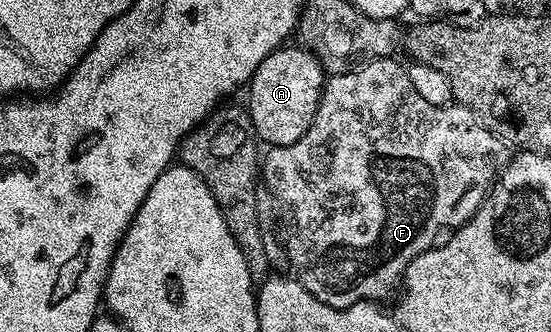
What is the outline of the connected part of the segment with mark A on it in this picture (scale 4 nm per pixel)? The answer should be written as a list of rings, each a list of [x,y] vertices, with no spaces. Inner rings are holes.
[[[285,44],[271,52],[253,78],[247,84],[249,119],[253,121],[253,132],[266,147],[295,144],[311,124],[321,103],[321,92],[327,81],[326,71],[315,55],[297,44]]]

